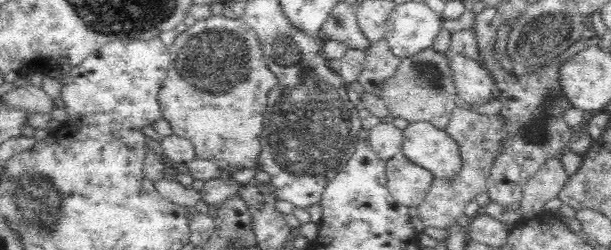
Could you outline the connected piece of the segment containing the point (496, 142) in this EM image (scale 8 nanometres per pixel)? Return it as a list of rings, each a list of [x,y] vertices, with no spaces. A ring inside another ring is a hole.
[[[456,107],[445,131],[459,142],[463,169],[451,181],[434,178],[425,199],[417,206],[418,216],[426,227],[439,229],[455,225],[469,201],[488,191],[488,175],[494,159],[500,152],[501,141],[506,136],[502,131],[502,119],[498,115],[483,115],[473,111],[472,107]]]

